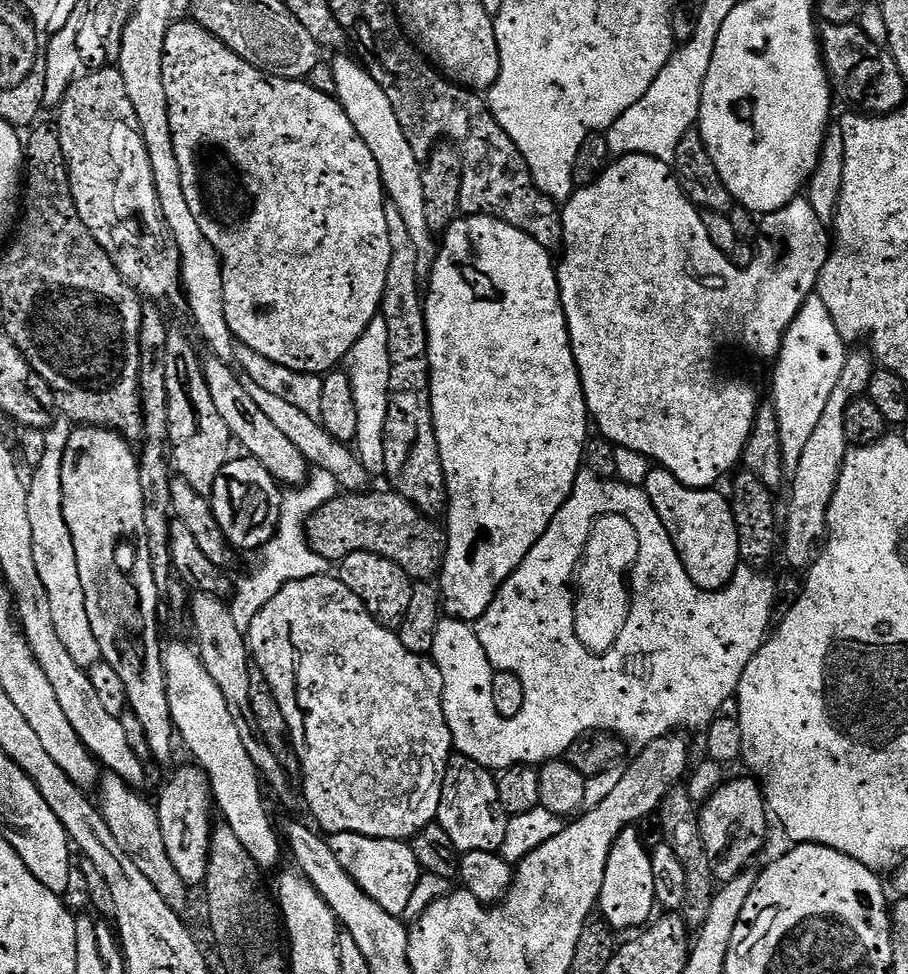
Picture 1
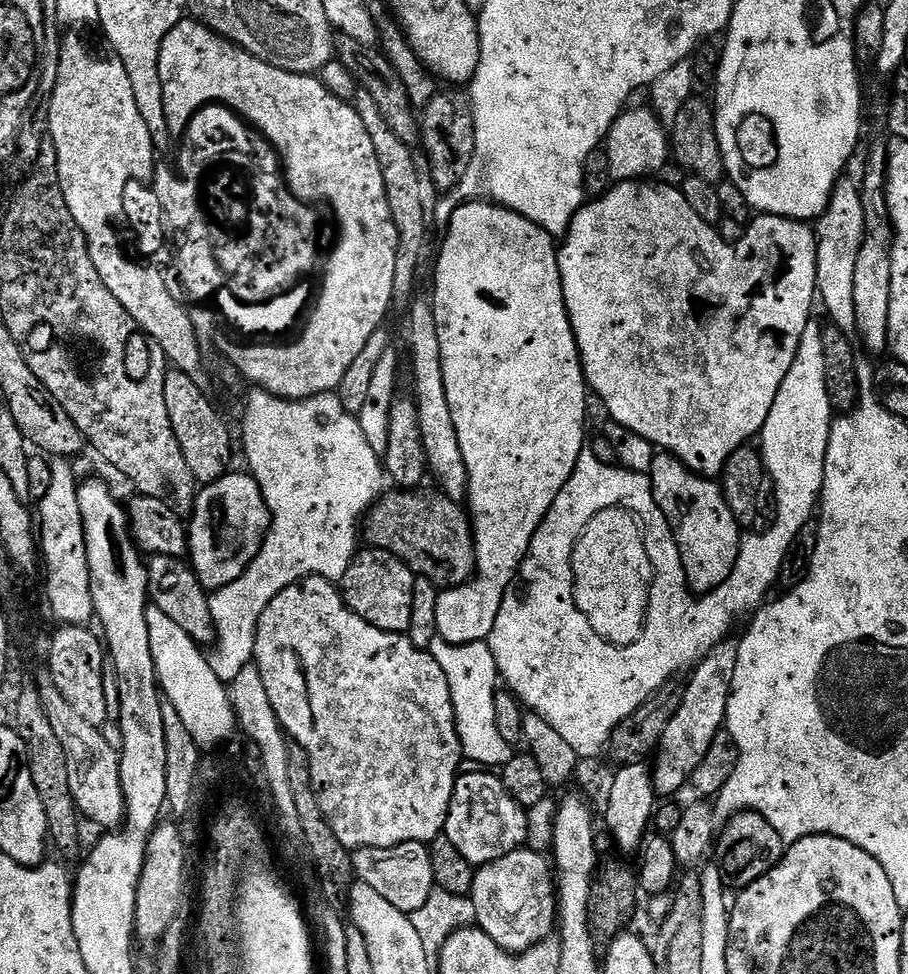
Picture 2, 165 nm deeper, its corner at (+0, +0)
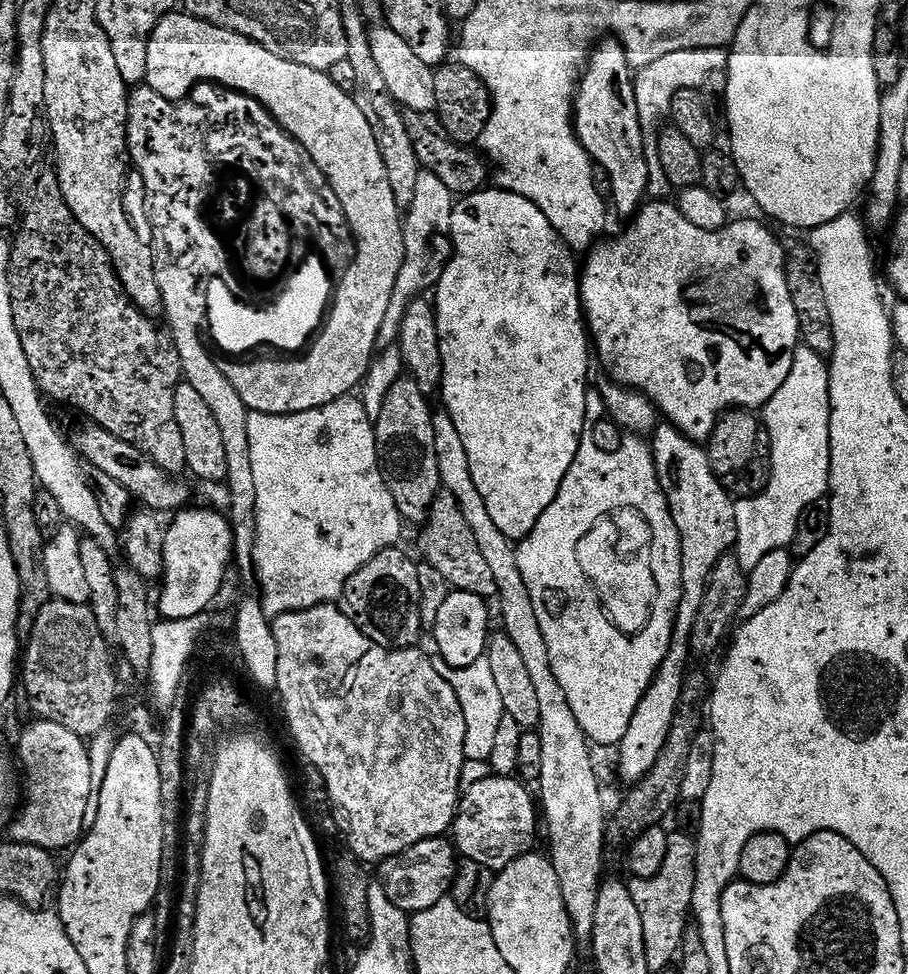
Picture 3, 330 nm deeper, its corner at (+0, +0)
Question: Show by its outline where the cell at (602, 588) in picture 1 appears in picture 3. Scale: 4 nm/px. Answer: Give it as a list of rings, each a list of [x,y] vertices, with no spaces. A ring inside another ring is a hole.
[[[603,516],[600,521],[578,542],[578,562],[586,574],[586,578],[594,586],[596,596],[600,599],[600,606],[608,616],[608,621],[619,632],[635,634],[641,632],[648,624],[652,613],[652,603],[656,597],[656,579],[652,569],[652,558],[646,558],[648,552],[624,552],[620,546],[620,528],[609,516]]]

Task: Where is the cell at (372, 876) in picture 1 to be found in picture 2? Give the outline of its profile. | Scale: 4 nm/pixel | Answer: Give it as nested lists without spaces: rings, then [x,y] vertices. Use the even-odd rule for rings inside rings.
[[[406,842],[389,848],[358,848],[352,852],[352,871],[361,884],[378,890],[386,902],[398,906],[398,910],[411,914],[423,906],[436,887],[432,854],[428,844]]]

